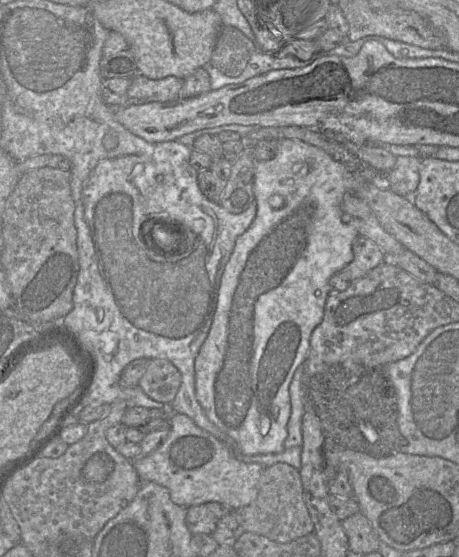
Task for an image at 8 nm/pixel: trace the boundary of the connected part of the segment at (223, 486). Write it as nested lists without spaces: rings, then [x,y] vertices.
[[[172,413],[168,416],[170,432],[165,441],[149,455],[132,460],[141,481],[155,482],[166,487],[172,502],[184,508],[207,502],[226,504],[233,510],[249,505],[257,495],[258,483],[265,469],[264,466],[238,460],[223,442],[197,426],[187,415]]]

